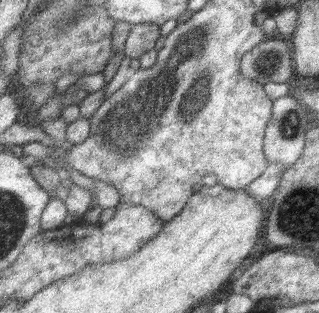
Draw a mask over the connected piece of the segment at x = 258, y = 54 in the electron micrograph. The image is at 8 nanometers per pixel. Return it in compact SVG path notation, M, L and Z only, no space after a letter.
M269 36L261 46L245 54L241 70L247 78L257 80L259 84L269 82L287 82L295 72L295 52L291 40Z

